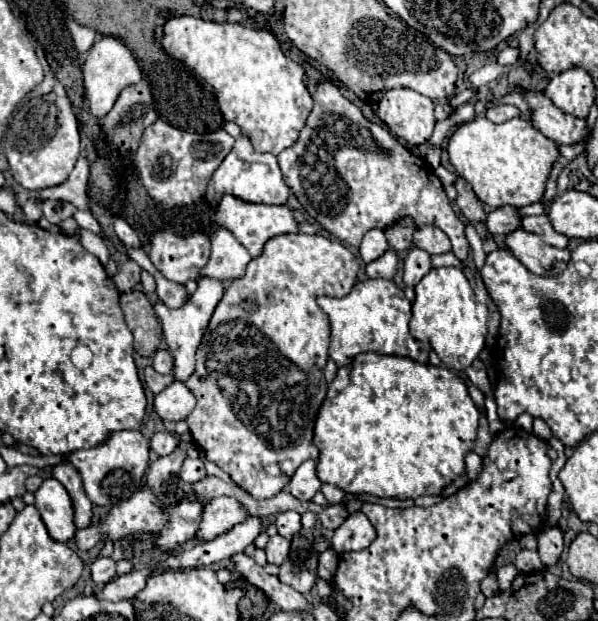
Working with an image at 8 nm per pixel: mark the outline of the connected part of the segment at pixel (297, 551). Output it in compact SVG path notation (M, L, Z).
M299 534L291 540L291 552L287 562L281 564L279 580L301 594L307 594L313 588L317 580L317 554L307 536Z

